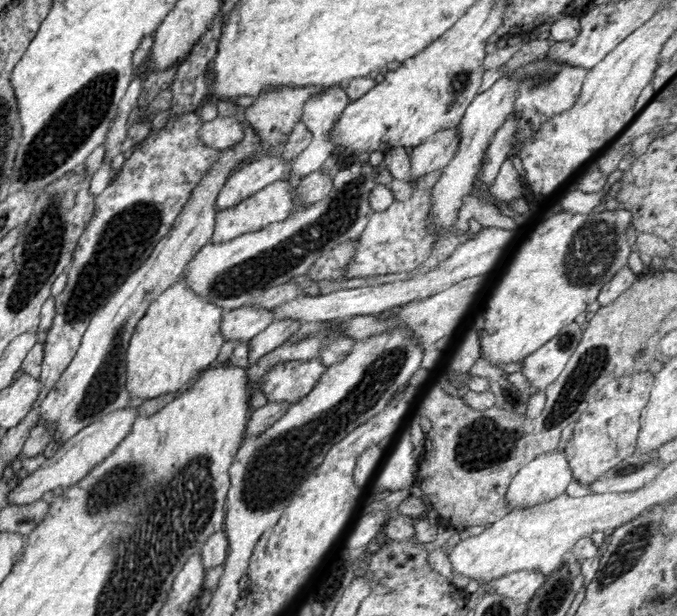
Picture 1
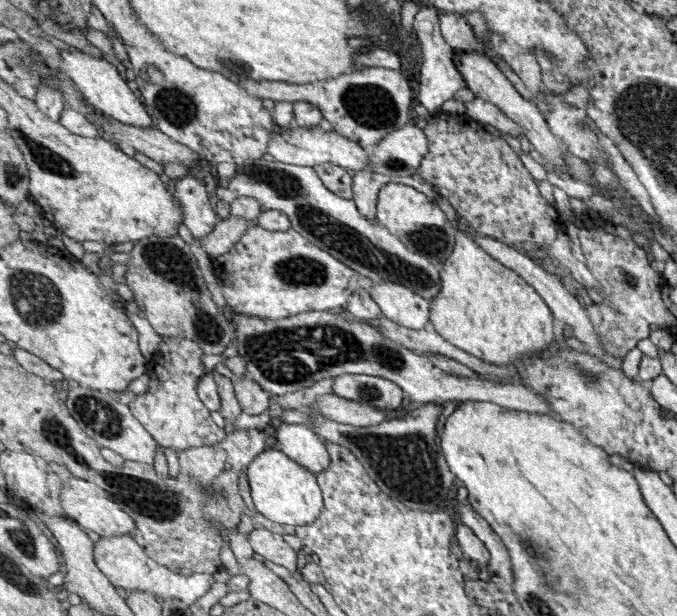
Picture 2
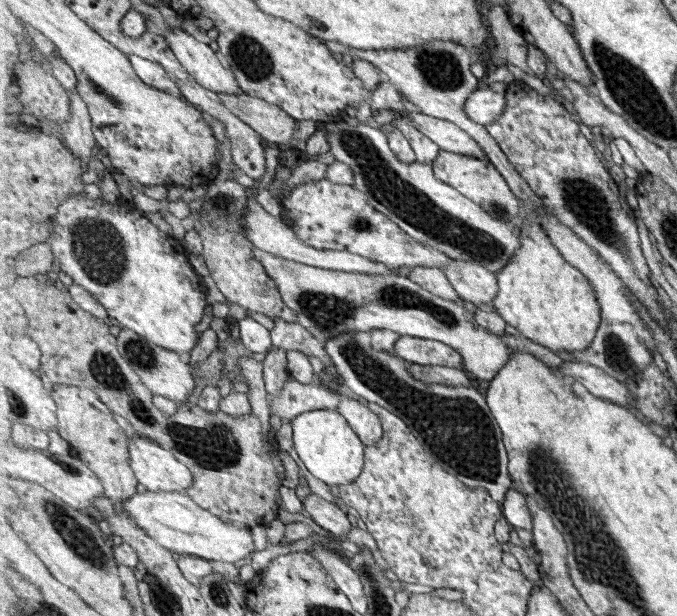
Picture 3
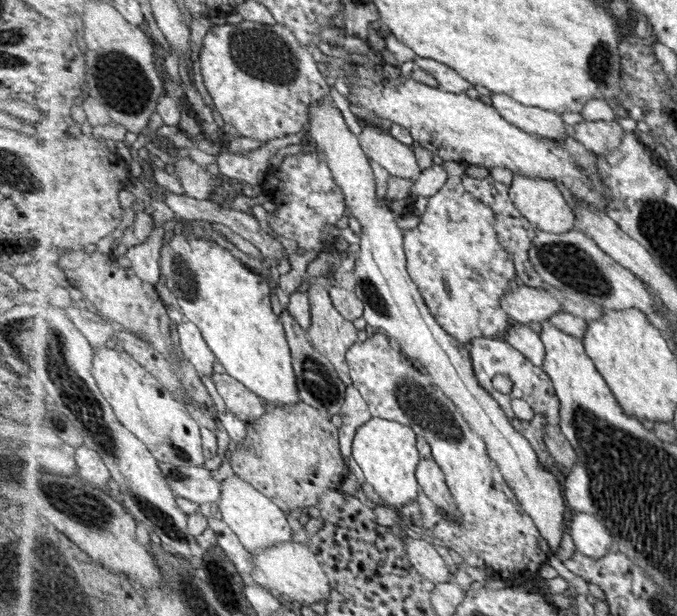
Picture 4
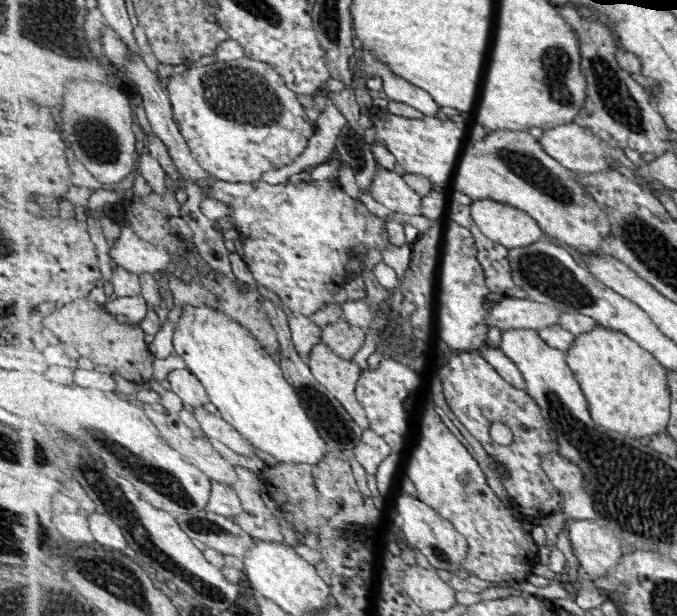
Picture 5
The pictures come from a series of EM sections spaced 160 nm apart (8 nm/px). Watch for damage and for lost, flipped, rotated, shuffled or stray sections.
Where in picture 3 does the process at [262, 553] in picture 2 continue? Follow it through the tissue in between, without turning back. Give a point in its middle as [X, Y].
[326, 514]

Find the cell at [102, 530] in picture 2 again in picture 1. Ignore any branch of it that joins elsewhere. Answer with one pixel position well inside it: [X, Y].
[540, 480]

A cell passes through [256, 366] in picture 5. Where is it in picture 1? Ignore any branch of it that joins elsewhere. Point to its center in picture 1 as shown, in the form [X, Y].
[553, 271]

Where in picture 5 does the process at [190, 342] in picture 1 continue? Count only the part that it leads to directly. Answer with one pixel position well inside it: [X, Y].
[629, 392]

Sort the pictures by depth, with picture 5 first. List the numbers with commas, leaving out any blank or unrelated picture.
5, 4, 1, 3, 2

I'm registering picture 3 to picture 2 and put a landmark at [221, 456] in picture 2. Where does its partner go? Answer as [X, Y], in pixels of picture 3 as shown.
[262, 407]

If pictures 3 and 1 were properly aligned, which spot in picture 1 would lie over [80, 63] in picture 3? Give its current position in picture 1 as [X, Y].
[641, 73]

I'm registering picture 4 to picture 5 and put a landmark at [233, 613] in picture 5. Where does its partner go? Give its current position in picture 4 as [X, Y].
[221, 571]

